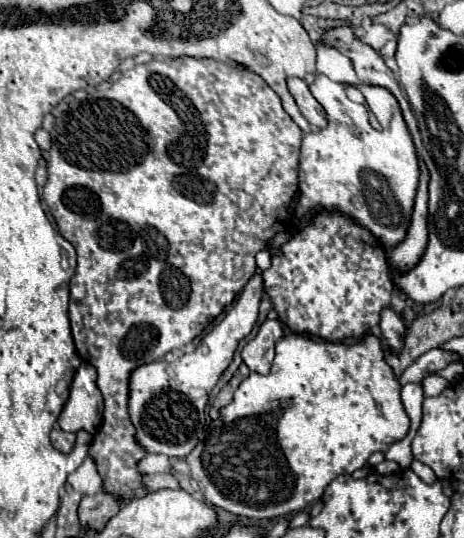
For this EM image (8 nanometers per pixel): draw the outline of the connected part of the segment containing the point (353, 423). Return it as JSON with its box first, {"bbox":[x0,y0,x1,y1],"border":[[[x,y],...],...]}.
{"bbox":[187,335,409,519],"border":[[[285,335],[277,341],[275,347],[275,361],[271,365],[271,371],[267,375],[259,375],[259,373],[251,373],[235,391],[233,401],[221,409],[221,419],[219,423],[213,423],[215,427],[209,429],[209,435],[213,439],[205,439],[203,443],[199,443],[189,455],[187,455],[187,463],[191,467],[191,479],[199,485],[199,489],[203,491],[203,497],[209,505],[225,509],[233,515],[243,515],[243,517],[251,517],[251,519],[275,519],[275,517],[283,517],[289,513],[297,513],[301,509],[305,509],[307,505],[311,505],[313,501],[319,501],[325,487],[339,475],[345,473],[353,473],[357,469],[361,469],[367,459],[375,453],[375,451],[387,451],[395,441],[403,439],[409,431],[409,417],[401,405],[399,399],[399,391],[401,385],[397,381],[397,377],[393,375],[393,369],[383,361],[383,351],[381,351],[381,341],[375,335],[367,335],[363,339],[363,345],[325,345],[319,339],[311,339],[307,335]]]}

